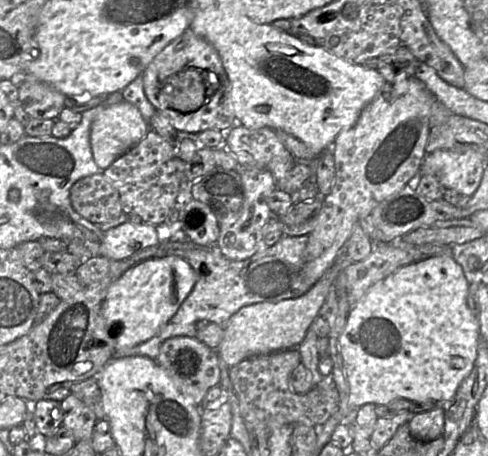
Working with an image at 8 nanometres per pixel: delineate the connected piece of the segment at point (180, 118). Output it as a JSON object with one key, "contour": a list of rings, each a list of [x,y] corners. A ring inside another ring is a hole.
{"contour":[[[186,29],[164,47],[143,72],[144,92],[155,109],[163,113],[177,131],[201,133],[205,130],[228,131],[234,114],[230,102],[230,83],[218,51],[205,39]]]}

